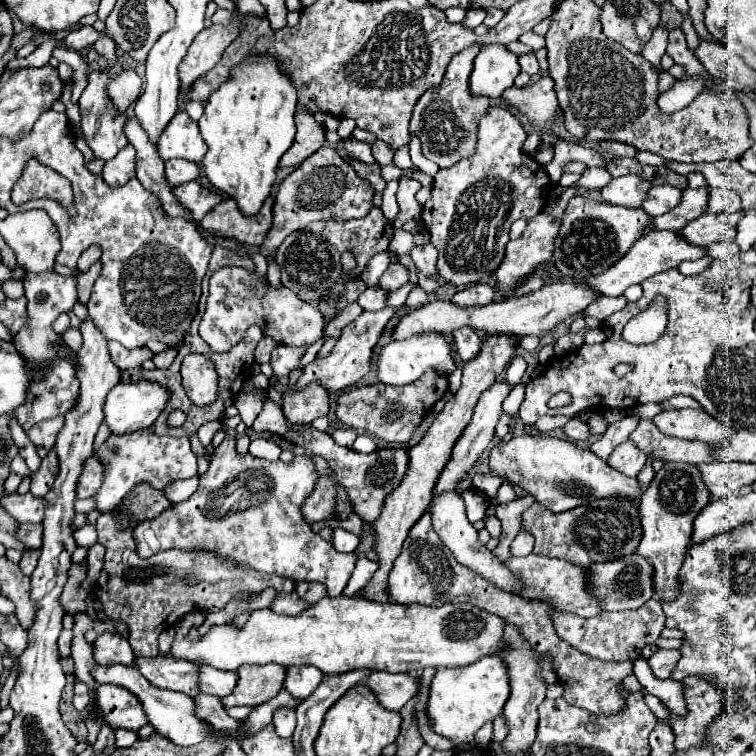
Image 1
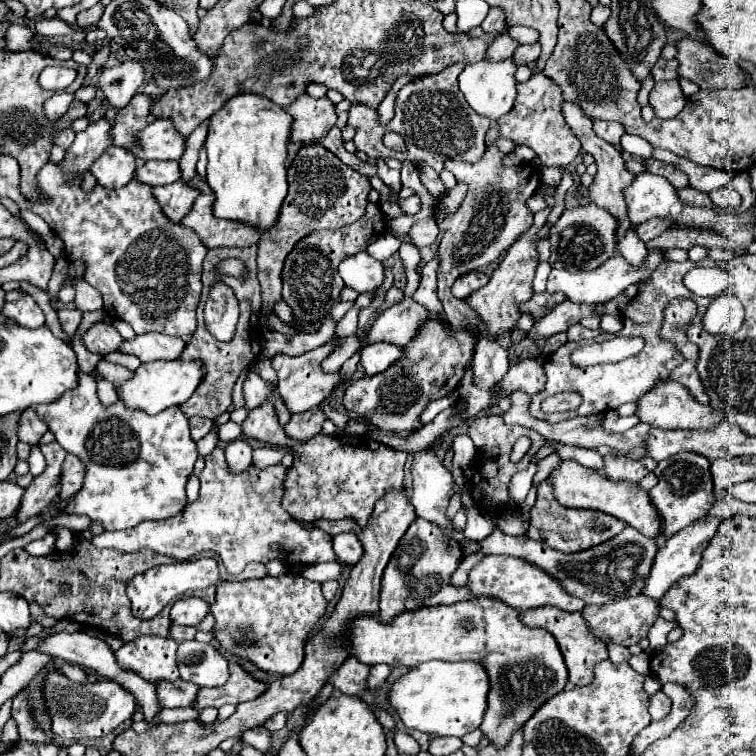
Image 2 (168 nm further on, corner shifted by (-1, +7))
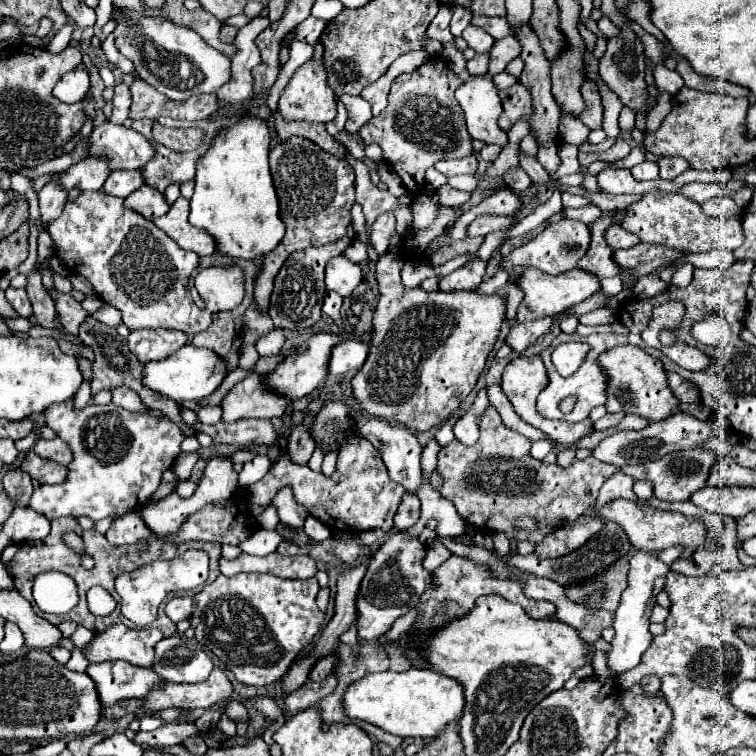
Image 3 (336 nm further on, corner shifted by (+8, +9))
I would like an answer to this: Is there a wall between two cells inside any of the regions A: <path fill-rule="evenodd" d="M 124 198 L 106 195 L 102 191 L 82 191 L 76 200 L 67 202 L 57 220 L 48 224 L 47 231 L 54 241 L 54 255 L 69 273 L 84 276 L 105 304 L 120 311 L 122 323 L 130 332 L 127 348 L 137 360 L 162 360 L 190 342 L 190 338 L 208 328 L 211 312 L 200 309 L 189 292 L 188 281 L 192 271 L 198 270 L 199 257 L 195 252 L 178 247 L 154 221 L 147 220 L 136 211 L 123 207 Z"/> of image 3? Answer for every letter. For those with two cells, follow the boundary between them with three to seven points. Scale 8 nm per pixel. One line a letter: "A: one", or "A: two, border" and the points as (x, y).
A: two, border (132, 331), (139, 328), (168, 328), (182, 331), (189, 338)

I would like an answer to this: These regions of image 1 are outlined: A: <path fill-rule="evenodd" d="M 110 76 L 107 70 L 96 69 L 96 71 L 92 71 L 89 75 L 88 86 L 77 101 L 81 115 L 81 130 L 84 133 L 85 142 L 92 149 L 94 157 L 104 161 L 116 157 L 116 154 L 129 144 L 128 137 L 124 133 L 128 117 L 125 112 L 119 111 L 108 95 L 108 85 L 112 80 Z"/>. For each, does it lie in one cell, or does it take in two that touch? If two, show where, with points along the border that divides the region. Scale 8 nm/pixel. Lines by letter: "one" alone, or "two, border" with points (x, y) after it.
A: one

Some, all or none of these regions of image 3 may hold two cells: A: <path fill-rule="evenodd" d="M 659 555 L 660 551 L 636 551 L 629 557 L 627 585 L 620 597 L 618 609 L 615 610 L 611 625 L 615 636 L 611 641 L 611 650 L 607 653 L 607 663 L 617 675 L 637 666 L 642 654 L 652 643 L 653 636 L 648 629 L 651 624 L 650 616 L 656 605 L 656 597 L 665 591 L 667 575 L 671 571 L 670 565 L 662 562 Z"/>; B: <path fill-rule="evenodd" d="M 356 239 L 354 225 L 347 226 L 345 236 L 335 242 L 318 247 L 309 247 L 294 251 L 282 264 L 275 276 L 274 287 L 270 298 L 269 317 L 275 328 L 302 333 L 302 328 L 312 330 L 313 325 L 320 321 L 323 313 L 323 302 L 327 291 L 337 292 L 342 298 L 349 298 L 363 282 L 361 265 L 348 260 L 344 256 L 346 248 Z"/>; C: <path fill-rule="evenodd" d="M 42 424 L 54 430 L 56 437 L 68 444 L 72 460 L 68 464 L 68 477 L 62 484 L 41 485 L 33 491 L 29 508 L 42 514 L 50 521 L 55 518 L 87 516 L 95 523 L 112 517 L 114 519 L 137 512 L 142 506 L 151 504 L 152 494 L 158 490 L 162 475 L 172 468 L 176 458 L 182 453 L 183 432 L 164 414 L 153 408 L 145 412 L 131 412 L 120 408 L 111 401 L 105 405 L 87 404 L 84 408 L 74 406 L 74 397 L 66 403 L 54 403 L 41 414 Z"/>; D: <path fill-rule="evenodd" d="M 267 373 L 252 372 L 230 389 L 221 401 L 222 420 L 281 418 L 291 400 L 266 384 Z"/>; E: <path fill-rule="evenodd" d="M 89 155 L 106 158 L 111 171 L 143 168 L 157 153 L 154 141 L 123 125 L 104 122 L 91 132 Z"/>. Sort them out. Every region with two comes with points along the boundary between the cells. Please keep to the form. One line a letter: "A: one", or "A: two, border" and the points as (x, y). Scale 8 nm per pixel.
A: one
B: two, border (342, 255), (334, 256), (325, 264), (324, 282), (327, 290)
C: one
D: one
E: one

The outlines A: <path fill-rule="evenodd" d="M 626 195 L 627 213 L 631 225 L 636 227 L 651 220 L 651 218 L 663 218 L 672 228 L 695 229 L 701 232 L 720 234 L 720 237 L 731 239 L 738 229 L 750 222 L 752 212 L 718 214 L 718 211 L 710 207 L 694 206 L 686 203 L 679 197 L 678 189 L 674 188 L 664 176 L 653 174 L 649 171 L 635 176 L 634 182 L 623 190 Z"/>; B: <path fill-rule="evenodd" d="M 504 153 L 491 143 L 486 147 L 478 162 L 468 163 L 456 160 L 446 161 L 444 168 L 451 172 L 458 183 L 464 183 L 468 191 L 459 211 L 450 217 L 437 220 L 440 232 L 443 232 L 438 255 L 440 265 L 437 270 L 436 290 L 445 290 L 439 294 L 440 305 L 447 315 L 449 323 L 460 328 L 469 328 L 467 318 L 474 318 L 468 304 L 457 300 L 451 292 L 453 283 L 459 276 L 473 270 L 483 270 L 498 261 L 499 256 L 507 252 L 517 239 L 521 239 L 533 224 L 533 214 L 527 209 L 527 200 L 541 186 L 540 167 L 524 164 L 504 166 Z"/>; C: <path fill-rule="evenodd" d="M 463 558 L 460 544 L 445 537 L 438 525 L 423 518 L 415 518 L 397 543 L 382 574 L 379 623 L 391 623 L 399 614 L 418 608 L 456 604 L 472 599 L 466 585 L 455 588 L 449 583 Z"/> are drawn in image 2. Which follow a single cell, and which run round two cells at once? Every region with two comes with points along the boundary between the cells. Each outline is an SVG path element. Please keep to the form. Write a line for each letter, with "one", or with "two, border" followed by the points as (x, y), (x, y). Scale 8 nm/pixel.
A: one
B: one
C: one

